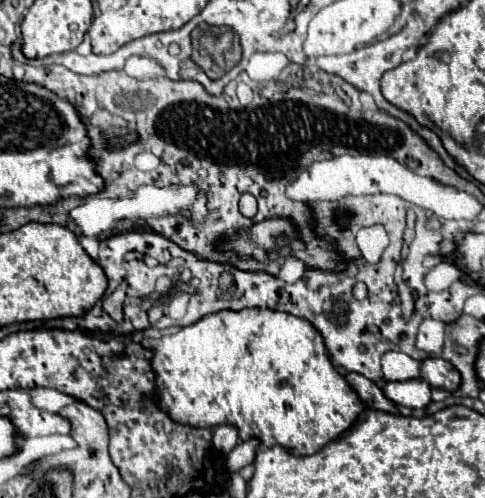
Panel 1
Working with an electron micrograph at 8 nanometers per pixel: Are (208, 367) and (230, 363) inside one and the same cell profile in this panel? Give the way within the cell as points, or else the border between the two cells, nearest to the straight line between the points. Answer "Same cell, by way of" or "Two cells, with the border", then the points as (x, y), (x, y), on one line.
Same cell, by way of (219, 363)

